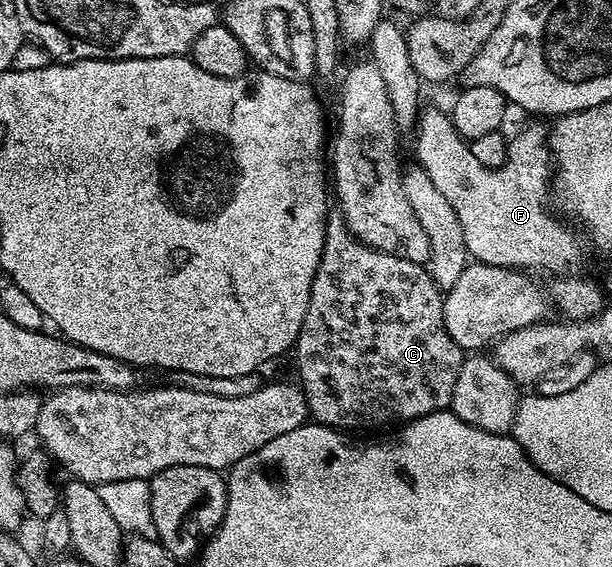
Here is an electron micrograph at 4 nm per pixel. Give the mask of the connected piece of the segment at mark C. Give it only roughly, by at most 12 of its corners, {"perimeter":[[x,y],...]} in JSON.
{"perimeter":[[327,213],[292,347],[310,418],[447,409],[464,351],[423,263]]}

